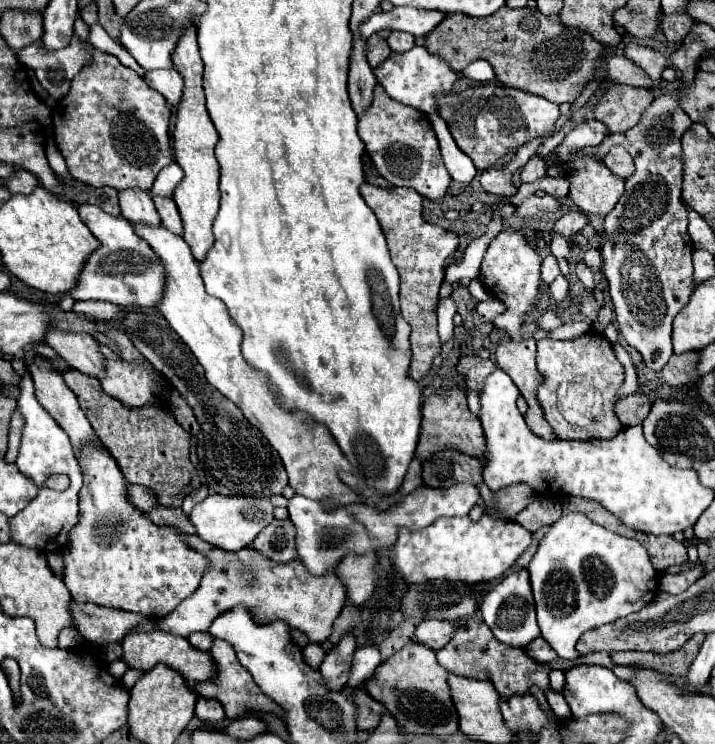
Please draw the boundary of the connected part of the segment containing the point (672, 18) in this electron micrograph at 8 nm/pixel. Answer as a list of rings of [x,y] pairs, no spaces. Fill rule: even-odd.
[[[687,13],[663,14],[661,19],[661,28],[667,41],[671,43],[681,43],[683,37],[691,31],[691,25],[695,21]]]

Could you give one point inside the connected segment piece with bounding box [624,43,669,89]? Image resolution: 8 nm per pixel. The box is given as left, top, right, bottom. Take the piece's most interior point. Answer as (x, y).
(653, 62)

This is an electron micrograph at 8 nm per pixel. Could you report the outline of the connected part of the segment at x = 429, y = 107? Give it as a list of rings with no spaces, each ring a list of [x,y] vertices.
[[[413,47],[407,53],[391,53],[381,67],[375,69],[377,81],[385,87],[385,91],[401,101],[403,105],[415,107],[423,113],[437,113],[437,103],[435,103],[435,93],[439,91],[451,91],[457,73],[449,69],[445,61],[441,61],[437,55],[431,55],[425,47]]]

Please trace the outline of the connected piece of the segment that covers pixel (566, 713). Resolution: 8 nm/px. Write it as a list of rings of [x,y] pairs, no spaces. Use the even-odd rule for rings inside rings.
[[[549,689],[549,693],[547,693],[547,701],[549,701],[549,705],[551,705],[551,709],[553,709],[553,713],[555,713],[555,717],[557,717],[559,721],[567,721],[567,719],[571,719],[569,705],[567,705],[567,701],[565,701],[565,697],[563,697],[561,693],[555,693],[553,689]]]

